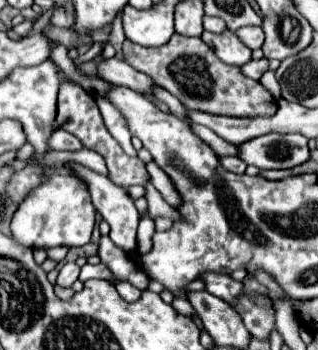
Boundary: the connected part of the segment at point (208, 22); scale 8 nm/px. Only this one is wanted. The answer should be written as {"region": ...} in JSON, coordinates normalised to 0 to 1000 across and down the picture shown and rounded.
{"region":[[[645,46],[645,51],[638,51],[638,80],[645,80],[645,86],[664,86],[664,91],[708,91],[708,86],[714,86],[714,69],[708,69],[695,51]]]}

